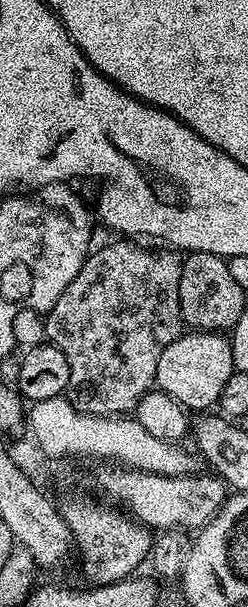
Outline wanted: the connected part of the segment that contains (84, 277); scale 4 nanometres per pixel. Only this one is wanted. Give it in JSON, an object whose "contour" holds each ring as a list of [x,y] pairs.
{"contour":[[[135,241],[119,242],[123,243],[107,243],[104,247],[99,248],[96,246],[88,254],[87,260],[81,265],[81,273],[77,273],[77,277],[73,277],[73,281],[69,281],[69,289],[65,289],[65,293],[61,293],[61,297],[57,297],[57,305],[53,305],[53,309],[46,312],[45,315],[45,319],[47,319],[46,342],[52,343],[57,349],[61,349],[61,353],[65,353],[65,357],[69,361],[69,385],[67,386],[67,391],[69,392],[71,404],[87,415],[123,417],[128,413],[134,412],[136,405],[141,401],[141,397],[145,397],[147,392],[155,387],[157,361],[161,361],[161,353],[165,353],[165,349],[169,345],[173,345],[173,341],[177,341],[185,331],[185,324],[181,317],[181,305],[179,304],[179,286],[181,285],[183,259],[171,249],[150,251],[147,247],[138,247],[135,244],[138,242]]]}

